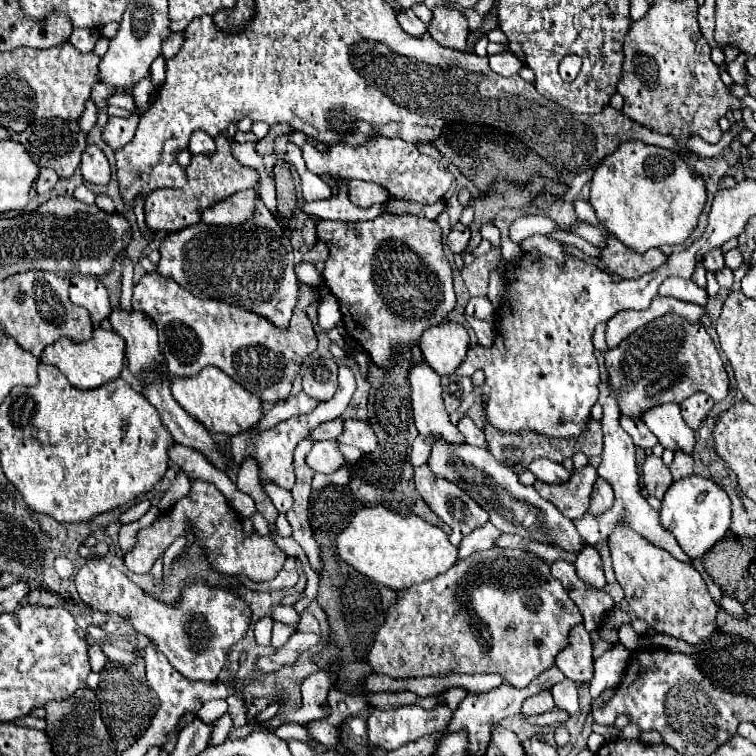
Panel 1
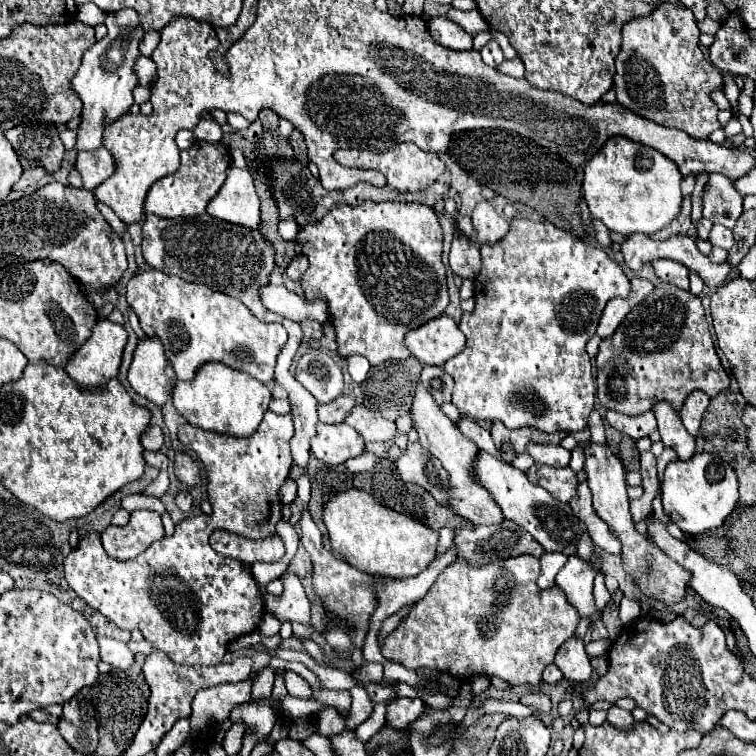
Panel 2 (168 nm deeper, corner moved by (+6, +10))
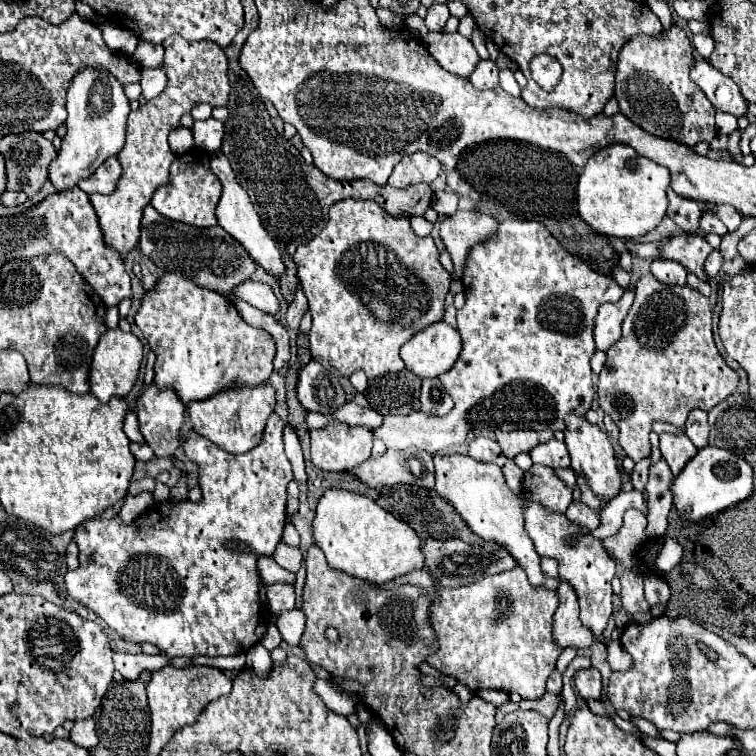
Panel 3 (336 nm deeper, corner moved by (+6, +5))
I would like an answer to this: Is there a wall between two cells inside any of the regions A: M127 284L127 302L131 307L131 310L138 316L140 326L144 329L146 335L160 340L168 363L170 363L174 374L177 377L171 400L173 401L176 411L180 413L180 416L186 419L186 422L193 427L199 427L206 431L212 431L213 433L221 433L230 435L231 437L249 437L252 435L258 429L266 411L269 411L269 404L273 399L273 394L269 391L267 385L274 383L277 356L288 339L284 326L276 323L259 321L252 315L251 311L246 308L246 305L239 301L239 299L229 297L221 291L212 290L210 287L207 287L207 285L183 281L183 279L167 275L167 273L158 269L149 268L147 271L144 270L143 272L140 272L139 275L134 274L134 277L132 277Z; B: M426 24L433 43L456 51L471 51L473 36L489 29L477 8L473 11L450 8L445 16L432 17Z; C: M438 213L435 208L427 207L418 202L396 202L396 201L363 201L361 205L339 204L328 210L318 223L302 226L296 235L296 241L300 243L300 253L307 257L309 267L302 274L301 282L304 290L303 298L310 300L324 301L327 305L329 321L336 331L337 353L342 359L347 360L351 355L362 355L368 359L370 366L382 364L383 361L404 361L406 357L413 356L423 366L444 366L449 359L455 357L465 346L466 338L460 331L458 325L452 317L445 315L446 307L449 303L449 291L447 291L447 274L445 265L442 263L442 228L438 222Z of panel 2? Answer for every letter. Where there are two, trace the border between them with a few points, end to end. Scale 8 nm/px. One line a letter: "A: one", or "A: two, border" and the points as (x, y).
A: two, border (177, 380), (189, 380), (202, 364), (217, 361), (246, 372), (267, 384)
B: two, border (445, 16), (459, 24), (473, 35)
C: two, border (444, 314), (439, 314), (414, 327), (404, 336), (403, 344), (411, 354)

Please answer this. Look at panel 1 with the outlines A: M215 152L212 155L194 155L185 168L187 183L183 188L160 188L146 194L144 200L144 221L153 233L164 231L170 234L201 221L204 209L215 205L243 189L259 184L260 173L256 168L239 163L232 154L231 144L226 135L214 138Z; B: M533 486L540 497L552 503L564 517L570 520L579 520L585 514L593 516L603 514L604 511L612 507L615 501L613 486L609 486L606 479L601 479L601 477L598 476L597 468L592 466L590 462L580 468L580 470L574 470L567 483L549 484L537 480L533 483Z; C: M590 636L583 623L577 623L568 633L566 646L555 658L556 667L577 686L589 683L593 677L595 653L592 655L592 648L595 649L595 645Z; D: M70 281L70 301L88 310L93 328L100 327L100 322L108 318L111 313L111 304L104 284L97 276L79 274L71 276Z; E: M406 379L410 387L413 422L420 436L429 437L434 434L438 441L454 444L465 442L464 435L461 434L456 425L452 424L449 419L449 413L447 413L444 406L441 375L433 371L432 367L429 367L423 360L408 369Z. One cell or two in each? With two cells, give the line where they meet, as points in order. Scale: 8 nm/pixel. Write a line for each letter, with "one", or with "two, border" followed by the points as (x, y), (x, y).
A: one
B: two, border (598, 476), (592, 487), (588, 503), (588, 513)
C: one
D: one
E: one

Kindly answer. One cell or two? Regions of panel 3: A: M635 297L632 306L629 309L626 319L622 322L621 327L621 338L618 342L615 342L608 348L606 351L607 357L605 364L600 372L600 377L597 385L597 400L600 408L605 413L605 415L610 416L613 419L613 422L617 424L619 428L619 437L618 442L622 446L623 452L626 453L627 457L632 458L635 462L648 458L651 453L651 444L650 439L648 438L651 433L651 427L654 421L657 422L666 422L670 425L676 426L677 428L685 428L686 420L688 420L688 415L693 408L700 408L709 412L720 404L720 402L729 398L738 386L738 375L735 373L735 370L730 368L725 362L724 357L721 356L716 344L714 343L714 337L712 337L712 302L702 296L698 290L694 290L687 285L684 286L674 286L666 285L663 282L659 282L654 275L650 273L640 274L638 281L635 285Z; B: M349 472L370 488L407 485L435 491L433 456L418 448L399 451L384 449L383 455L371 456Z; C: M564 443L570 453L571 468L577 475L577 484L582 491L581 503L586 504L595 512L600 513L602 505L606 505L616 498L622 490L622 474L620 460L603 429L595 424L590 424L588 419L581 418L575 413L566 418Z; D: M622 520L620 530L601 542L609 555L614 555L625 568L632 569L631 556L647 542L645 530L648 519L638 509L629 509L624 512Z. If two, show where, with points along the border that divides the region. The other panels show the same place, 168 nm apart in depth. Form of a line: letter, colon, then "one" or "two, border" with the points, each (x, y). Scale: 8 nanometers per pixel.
A: one
B: one
C: two, border (578, 478), (590, 488), (590, 492), (602, 504)
D: one

